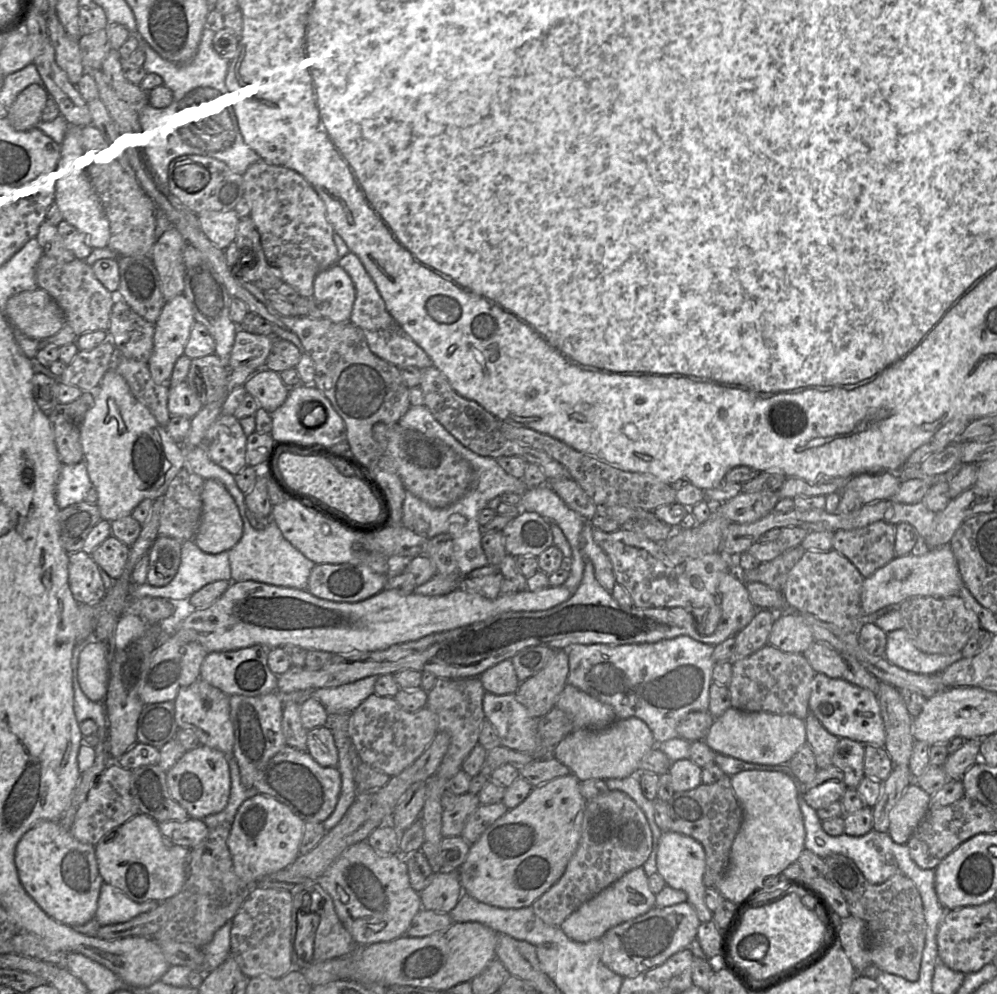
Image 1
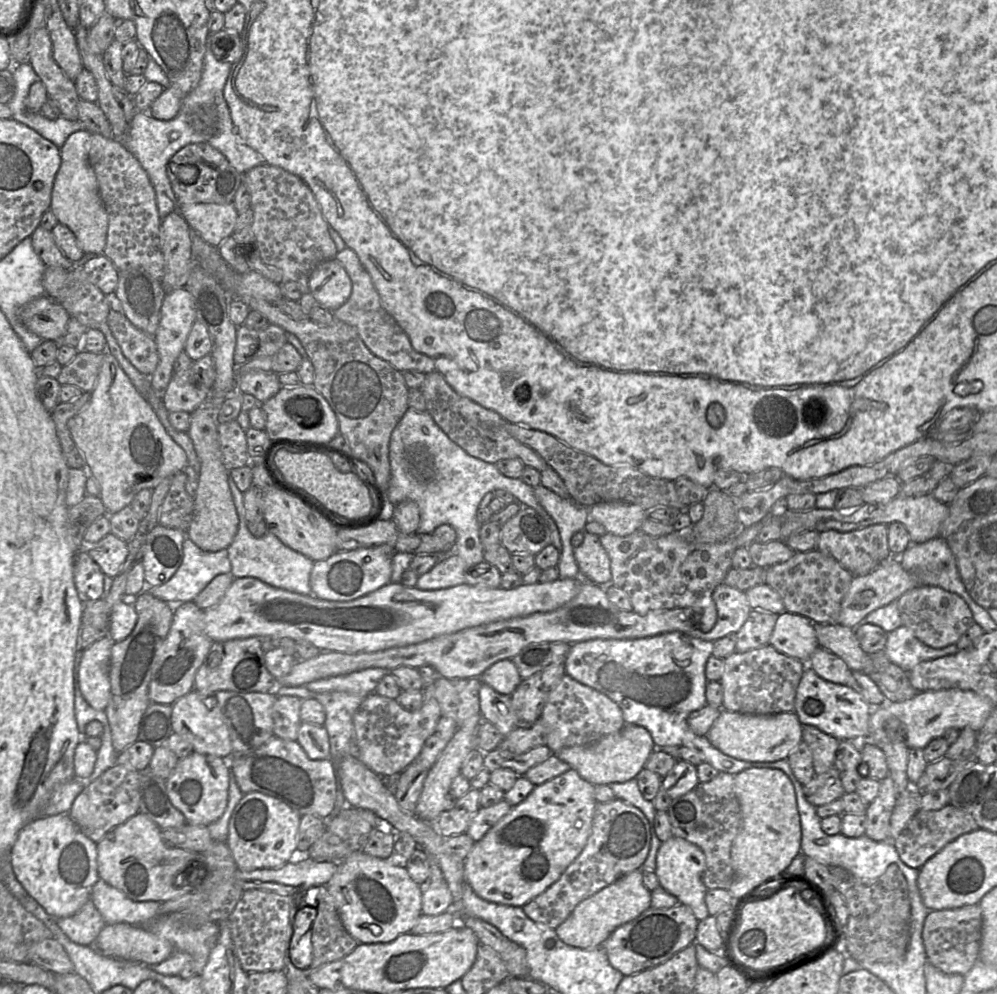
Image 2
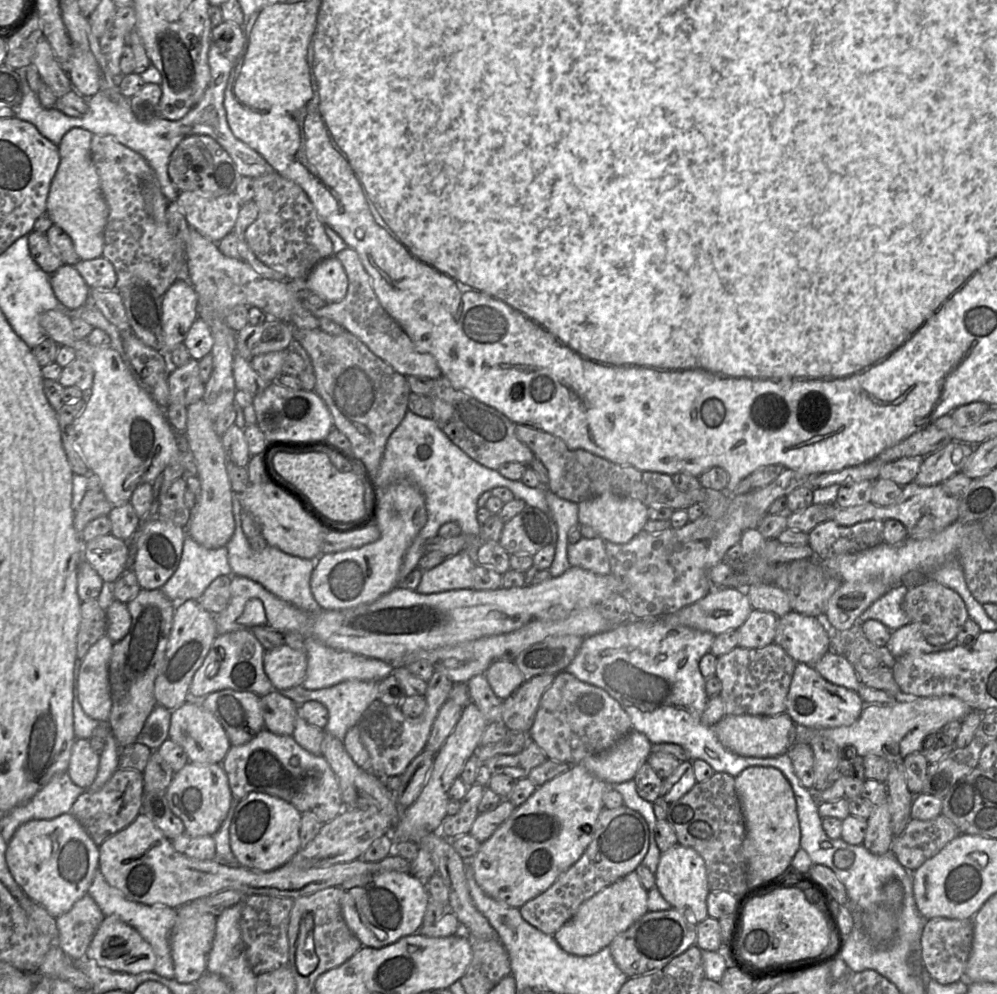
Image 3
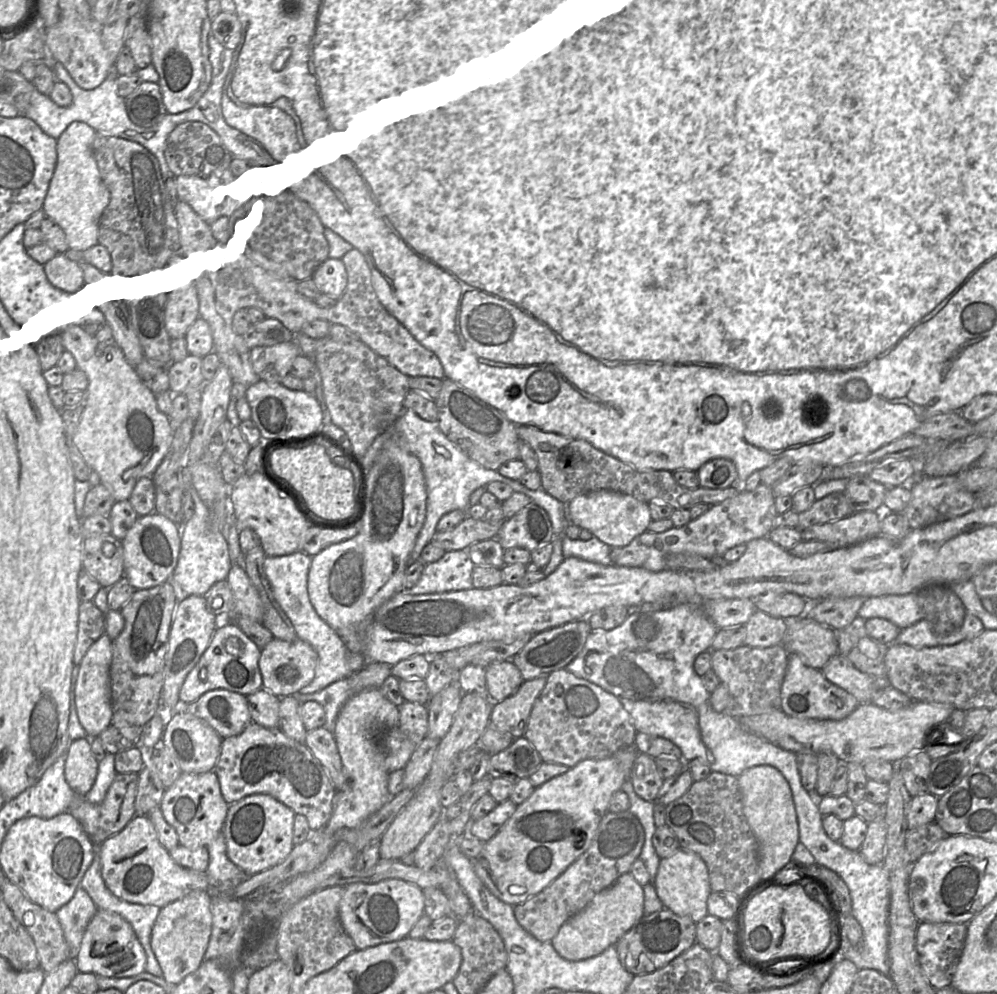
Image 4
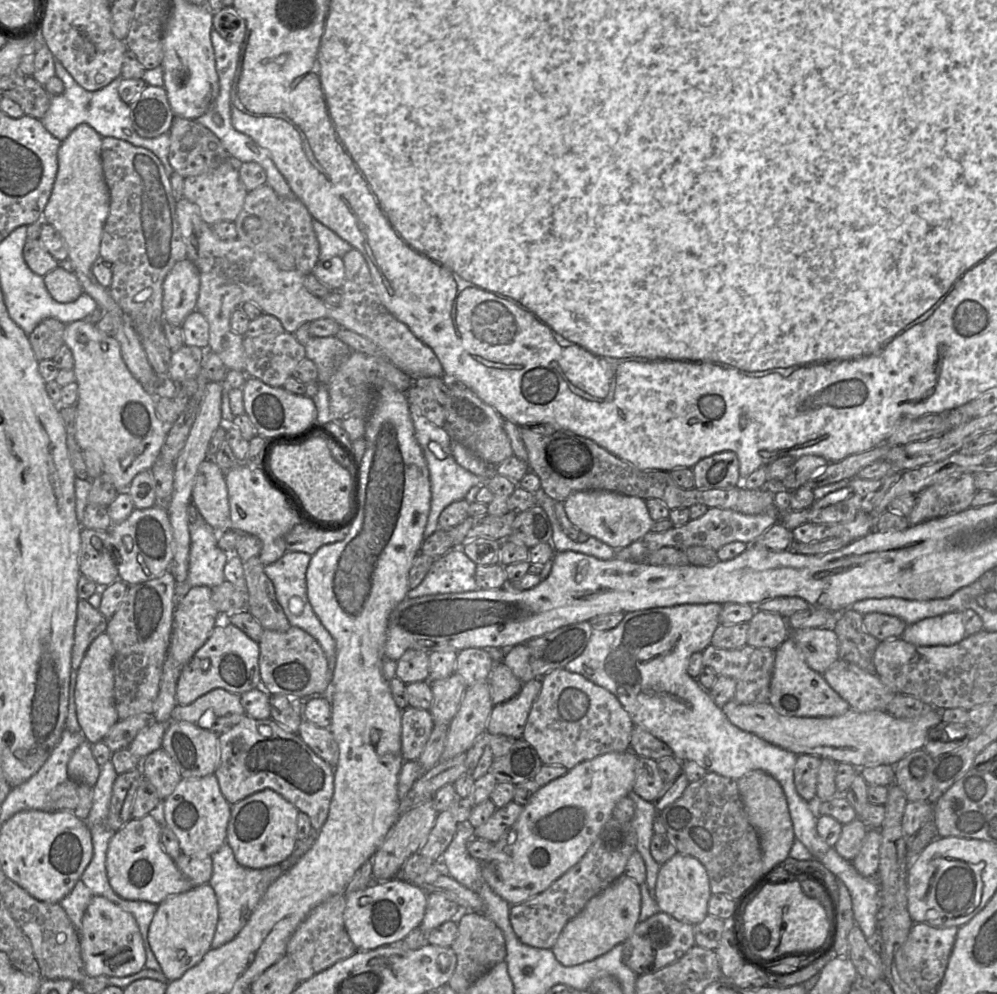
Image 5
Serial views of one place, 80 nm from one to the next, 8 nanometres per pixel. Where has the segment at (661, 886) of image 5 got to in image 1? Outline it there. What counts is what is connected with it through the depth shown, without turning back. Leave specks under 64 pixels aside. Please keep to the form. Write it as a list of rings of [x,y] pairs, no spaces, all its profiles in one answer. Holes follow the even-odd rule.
[[[668,830],[662,833],[659,840],[656,862],[657,873],[663,877],[666,885],[687,894],[687,902],[696,911],[700,922],[713,920],[713,912],[705,903],[706,887],[703,876],[706,868],[706,855],[703,846],[689,836]]]

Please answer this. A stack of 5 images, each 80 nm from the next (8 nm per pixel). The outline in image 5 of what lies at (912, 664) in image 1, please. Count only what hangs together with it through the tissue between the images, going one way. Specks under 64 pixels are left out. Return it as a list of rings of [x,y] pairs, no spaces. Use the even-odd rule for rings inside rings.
[[[957,611],[908,625],[900,637],[918,646],[950,646],[966,636],[963,611]]]

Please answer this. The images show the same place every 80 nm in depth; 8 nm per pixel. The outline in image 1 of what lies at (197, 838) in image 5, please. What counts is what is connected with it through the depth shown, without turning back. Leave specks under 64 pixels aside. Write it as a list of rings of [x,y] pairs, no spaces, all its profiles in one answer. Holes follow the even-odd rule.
[[[200,745],[194,750],[187,751],[167,771],[166,782],[172,798],[187,811],[190,818],[202,820],[220,813],[227,806],[230,796],[231,776],[228,756]]]

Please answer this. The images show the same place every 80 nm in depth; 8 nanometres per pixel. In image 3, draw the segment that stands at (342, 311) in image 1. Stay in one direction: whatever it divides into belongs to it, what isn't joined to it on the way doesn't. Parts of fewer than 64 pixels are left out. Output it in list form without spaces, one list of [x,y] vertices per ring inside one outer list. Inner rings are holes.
[[[332,255],[319,261],[306,277],[311,293],[327,303],[341,301],[348,291],[348,276],[343,264]]]

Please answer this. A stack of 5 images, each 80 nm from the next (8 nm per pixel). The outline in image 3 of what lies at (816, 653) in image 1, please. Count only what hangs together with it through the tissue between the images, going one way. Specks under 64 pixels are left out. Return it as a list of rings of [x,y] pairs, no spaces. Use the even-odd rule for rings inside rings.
[[[832,650],[824,654],[813,667],[827,681],[857,691],[861,681],[851,663]]]

